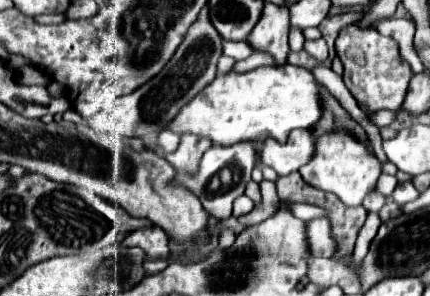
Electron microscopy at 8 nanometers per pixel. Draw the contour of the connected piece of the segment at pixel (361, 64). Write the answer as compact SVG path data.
M348 25L336 39L336 53L344 63L344 83L364 113L400 109L414 73L400 57L398 44L393 39L380 35L374 27L360 29L358 25Z

